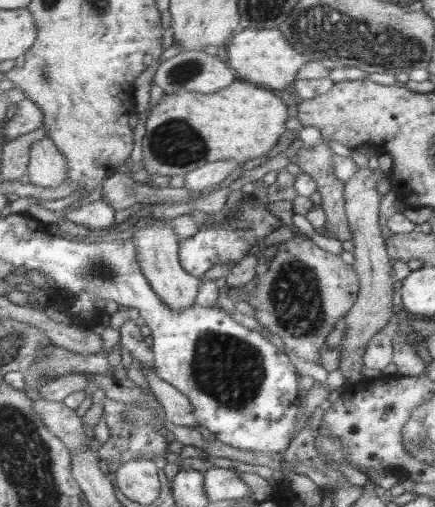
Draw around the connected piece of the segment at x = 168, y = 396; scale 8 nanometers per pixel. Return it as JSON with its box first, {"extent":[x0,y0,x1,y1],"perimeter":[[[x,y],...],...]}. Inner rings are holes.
{"extent":[141,363,199,427],"perimeter":[[[143,363],[141,367],[145,371],[146,379],[152,391],[164,406],[165,417],[168,421],[187,427],[199,425],[197,411],[191,398],[166,379],[163,379],[158,372],[152,370],[146,363]]]}

